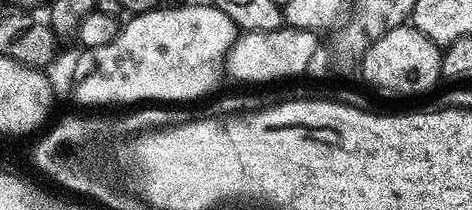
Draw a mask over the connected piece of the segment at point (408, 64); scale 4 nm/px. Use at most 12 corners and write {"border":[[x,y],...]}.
{"border":[[406,23],[361,60],[367,84],[425,93],[442,80],[437,42]]}

